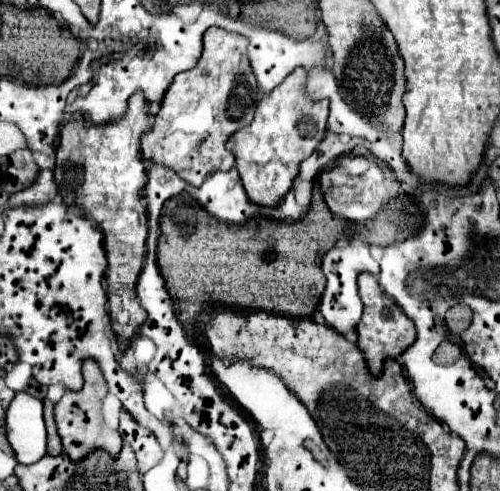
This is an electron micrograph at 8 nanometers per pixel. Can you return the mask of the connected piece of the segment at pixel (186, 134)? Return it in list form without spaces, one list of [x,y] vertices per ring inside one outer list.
[[[209,28],[197,66],[175,76],[153,128],[141,136],[143,160],[171,168],[191,186],[201,186],[217,170],[229,172],[235,158],[227,150],[227,140],[253,120],[257,94],[259,86],[247,60],[247,38],[221,28]]]

